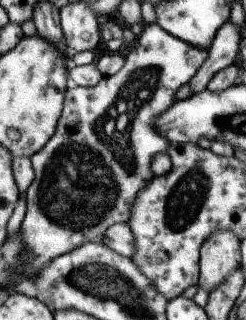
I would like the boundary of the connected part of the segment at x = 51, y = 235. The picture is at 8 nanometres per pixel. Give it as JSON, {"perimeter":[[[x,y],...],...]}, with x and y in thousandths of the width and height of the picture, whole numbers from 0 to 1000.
{"perimeter":[[[642,75],[585,78],[581,100],[561,122],[561,147],[512,163],[512,197],[500,216],[467,238],[423,241],[394,269],[317,269],[293,266],[268,294],[268,331],[252,356],[252,375],[240,378],[236,409],[220,428],[207,428],[203,447],[167,475],[154,475],[126,506],[134,509],[146,553],[134,575],[106,600],[114,609],[114,666],[89,700],[89,728],[98,734],[98,766],[114,775],[114,791],[98,800],[110,816],[110,847],[167,853],[175,841],[211,828],[220,813],[236,813],[260,794],[293,791],[305,778],[333,772],[358,756],[423,759],[435,722],[472,700],[520,700],[537,684],[541,641],[557,631],[565,603],[626,559],[618,534],[622,497],[654,478],[683,478],[699,447],[687,444],[659,419],[646,419],[634,397],[634,375],[683,347],[715,319],[740,306],[740,275],[772,263],[780,250],[813,228],[841,184],[854,178],[854,153],[817,150],[776,134],[740,128],[695,103],[683,103]]]}

